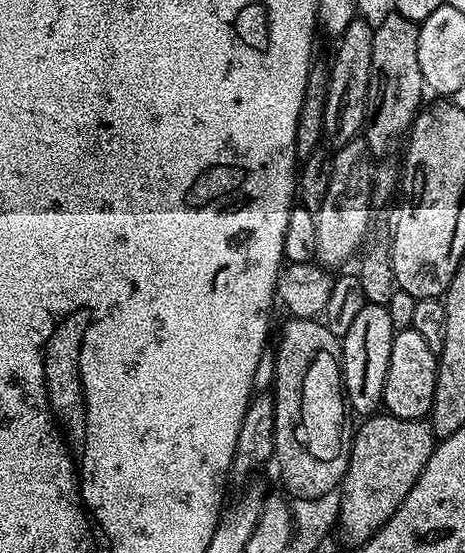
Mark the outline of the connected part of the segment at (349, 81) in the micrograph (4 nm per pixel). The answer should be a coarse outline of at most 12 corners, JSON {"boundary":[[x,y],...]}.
{"boundary":[[351,20],[329,64],[323,139],[366,125],[374,37]]}

